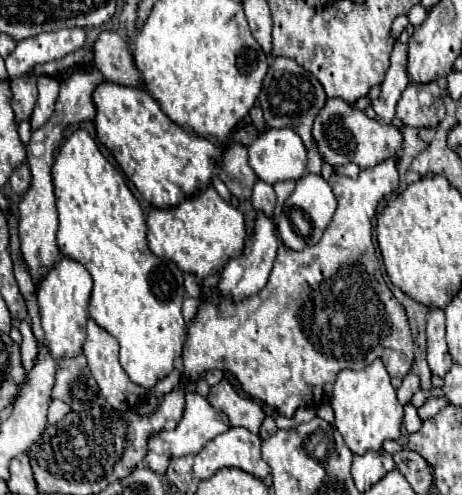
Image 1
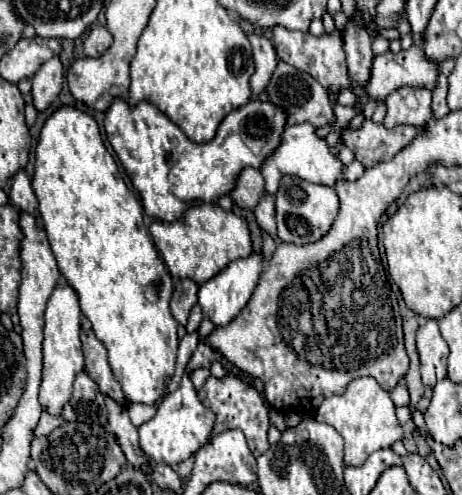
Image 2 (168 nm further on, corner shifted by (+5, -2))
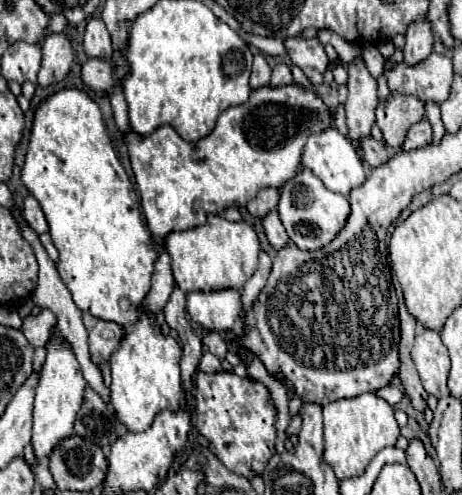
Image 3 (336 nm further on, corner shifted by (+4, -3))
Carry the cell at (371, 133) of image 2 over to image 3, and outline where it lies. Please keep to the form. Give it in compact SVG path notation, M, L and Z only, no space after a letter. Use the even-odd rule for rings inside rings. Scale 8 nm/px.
M423 119L423 121L415 123L415 125L409 129L409 133L407 133L405 143L401 145L401 149L403 149L403 151L411 151L411 149L417 149L417 147L425 147L427 143L431 143L431 139L433 139L431 125L429 125L427 119Z

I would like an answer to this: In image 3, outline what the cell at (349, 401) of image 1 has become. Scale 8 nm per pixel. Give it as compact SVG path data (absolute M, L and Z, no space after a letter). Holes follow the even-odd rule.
M361 393L353 399L331 401L323 407L325 451L323 459L335 469L337 479L357 477L365 471L373 455L383 447L393 447L399 437L399 425L393 417L393 407L375 393Z

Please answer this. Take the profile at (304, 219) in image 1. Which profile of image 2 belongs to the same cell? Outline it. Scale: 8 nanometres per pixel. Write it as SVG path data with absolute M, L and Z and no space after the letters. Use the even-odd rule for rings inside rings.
M282 176L280 188L276 192L276 218L278 218L278 238L282 242L306 244L320 240L332 226L338 214L338 194L334 188L306 182L298 176Z

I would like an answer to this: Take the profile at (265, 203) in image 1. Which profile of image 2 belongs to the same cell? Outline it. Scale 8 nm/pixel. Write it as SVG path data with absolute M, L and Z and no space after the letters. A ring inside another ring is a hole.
M266 194L260 204L256 206L254 210L256 214L256 222L260 224L260 228L274 240L278 242L278 236L276 236L276 212L274 212L274 196L272 194Z

